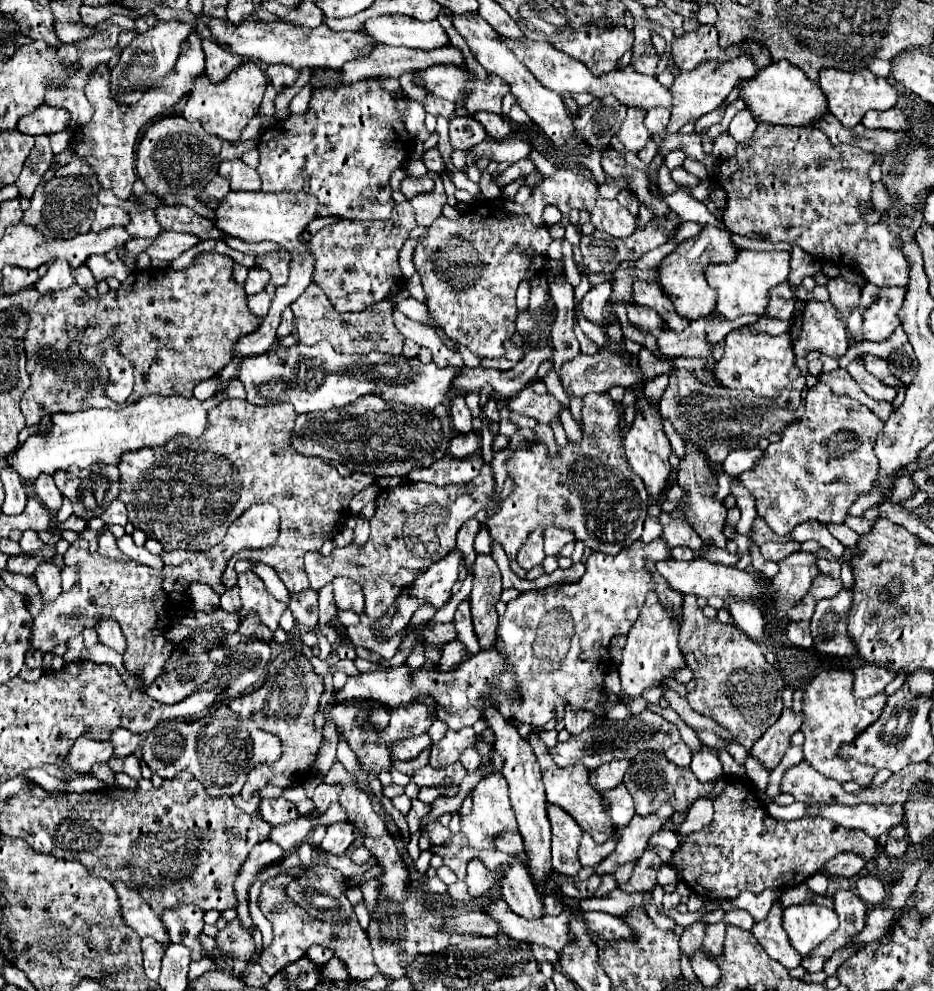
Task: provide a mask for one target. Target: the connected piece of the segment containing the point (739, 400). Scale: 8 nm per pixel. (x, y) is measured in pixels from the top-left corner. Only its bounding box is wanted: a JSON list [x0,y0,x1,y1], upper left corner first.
[660,368,794,464]

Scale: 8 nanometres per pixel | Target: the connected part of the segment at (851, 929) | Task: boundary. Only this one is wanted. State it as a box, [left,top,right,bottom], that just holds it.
[800,890,868,974]

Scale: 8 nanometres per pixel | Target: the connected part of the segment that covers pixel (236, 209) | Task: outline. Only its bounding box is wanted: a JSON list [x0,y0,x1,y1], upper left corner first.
[214,192,318,358]

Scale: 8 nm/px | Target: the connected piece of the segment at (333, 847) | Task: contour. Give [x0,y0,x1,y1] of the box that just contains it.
[324,822,358,856]

